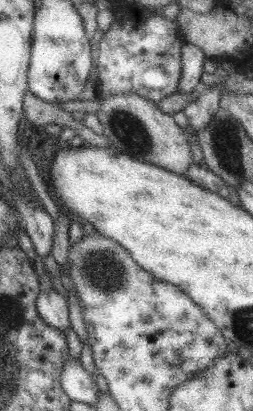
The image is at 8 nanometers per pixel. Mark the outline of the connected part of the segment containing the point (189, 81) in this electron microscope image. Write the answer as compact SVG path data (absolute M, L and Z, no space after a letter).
M188 43L180 46L181 50L181 76L176 92L189 93L200 86L200 74L204 64L205 54L200 50L200 45Z

